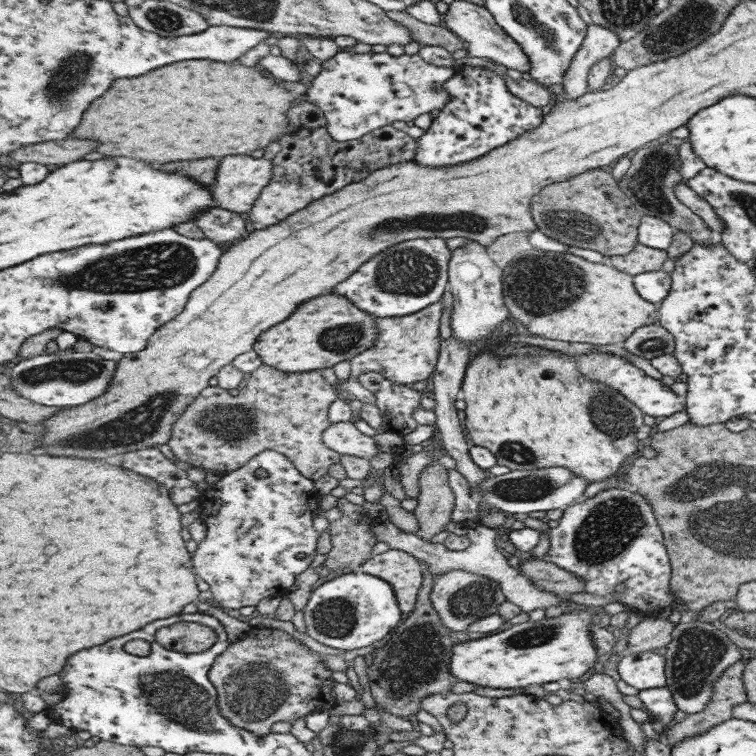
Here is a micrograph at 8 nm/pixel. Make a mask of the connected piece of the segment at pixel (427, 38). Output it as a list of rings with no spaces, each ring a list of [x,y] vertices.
[[[391,11],[388,14],[395,21],[403,23],[413,33],[415,42],[419,42],[420,46],[442,46],[449,52],[467,49],[467,43],[443,23],[427,24],[417,20],[407,11]]]

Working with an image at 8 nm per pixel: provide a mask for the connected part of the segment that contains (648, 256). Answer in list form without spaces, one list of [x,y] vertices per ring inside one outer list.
[[[637,242],[628,254],[608,258],[607,264],[623,274],[634,277],[660,270],[666,258],[665,251],[649,248]]]

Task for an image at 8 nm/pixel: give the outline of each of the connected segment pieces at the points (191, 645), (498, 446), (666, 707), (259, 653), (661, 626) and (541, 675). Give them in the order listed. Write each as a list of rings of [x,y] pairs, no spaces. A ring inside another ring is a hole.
[[[180,620],[159,629],[157,642],[160,642],[167,650],[191,654],[209,650],[217,638],[219,638],[217,631],[210,626]]]
[[[545,348],[535,356],[527,353],[503,357],[491,349],[473,357],[461,392],[466,402],[463,425],[473,444],[491,450],[497,464],[511,471],[559,466],[583,477],[587,484],[611,476],[637,449],[635,434],[643,424],[644,414],[619,391],[607,388],[601,381],[587,381],[575,368],[577,363],[571,355]]]
[[[666,687],[643,689],[636,696],[643,708],[657,720],[655,727],[660,733],[673,723],[676,707]]]
[[[255,627],[243,639],[231,643],[230,648],[215,660],[210,680],[219,691],[220,710],[225,718],[261,737],[271,734],[276,722],[295,724],[297,718],[306,720],[311,713],[330,711],[337,703],[337,698],[333,697],[337,680],[333,678],[333,670],[325,664],[325,658],[277,628]]]
[[[645,617],[631,628],[627,635],[625,654],[643,651],[662,651],[671,640],[671,630],[675,624],[667,618]]]
[[[566,607],[560,615],[553,618],[545,617],[537,622],[525,621],[493,635],[455,644],[451,673],[460,681],[479,684],[479,687],[483,684],[482,687],[493,689],[525,689],[533,684],[541,686],[563,679],[578,680],[581,674],[585,674],[597,662],[597,652],[589,632],[593,626],[595,623],[591,622],[591,616],[585,610]]]

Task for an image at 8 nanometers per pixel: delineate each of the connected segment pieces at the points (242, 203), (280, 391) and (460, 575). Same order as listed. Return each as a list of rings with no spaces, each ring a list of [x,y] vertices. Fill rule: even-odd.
[[[227,156],[221,162],[217,182],[213,186],[214,200],[219,200],[219,202],[215,202],[215,207],[248,215],[254,209],[255,202],[258,202],[259,195],[263,193],[273,178],[274,163],[272,160],[262,157],[251,158],[251,156]]]
[[[262,364],[261,368],[250,373],[249,380],[238,389],[235,396],[219,385],[207,386],[175,423],[168,445],[173,454],[189,466],[223,475],[242,469],[263,451],[274,450],[289,457],[307,478],[319,480],[327,475],[329,466],[341,463],[341,454],[323,442],[323,433],[333,424],[329,420],[329,408],[338,398],[338,388],[325,380],[322,370],[287,373]]]
[[[455,569],[439,576],[431,592],[431,600],[441,615],[443,624],[455,632],[469,631],[471,622],[493,614],[499,615],[499,606],[508,601],[497,581],[463,569]]]

